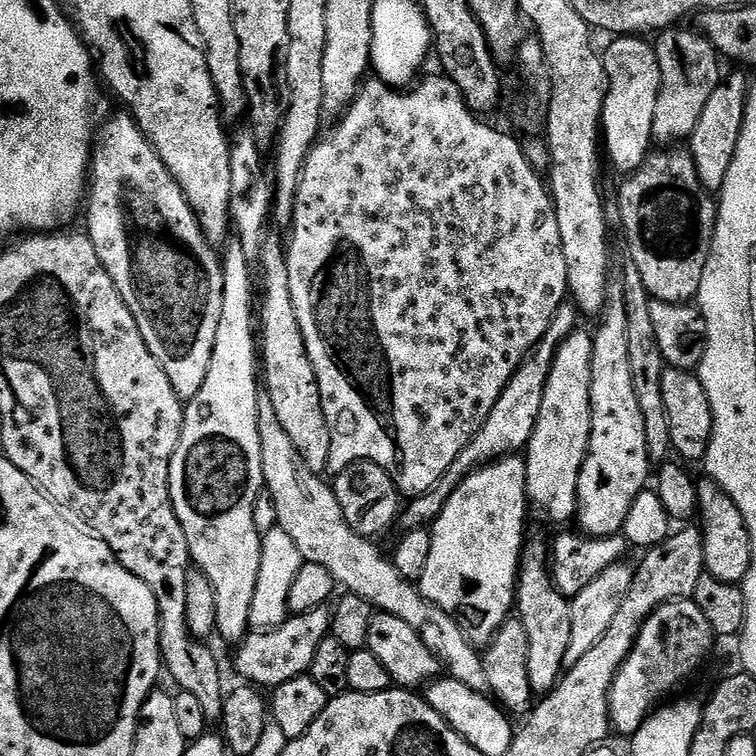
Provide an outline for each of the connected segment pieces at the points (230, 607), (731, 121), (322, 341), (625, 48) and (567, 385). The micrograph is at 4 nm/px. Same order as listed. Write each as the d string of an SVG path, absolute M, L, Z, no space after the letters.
M232 238L229 239L227 244L223 245L222 267L224 269L222 318L218 318L218 334L214 334L214 354L210 358L210 370L206 370L206 382L202 382L202 390L198 390L198 394L194 394L194 398L187 401L184 410L182 438L178 442L178 450L174 450L174 458L170 462L170 498L178 522L182 522L182 530L186 534L191 563L199 568L202 574L206 574L206 578L210 578L210 586L214 586L214 606L218 609L216 632L222 639L229 640L232 646L236 646L250 631L248 622L250 602L254 602L254 586L258 582L258 570L260 569L262 534L254 526L254 502L258 498L258 494L265 491L264 475L262 474L262 442L258 442L258 398L262 395L262 392L258 387L258 332L254 327L254 270L250 261L246 258L246 254L242 251L240 240Z
M742 73L725 75L714 90L714 94L706 98L702 118L698 118L698 126L694 126L690 137L690 151L698 178L707 192L719 193L722 182L726 182L726 173L730 170L730 162L734 162L734 154L738 150L738 138L742 134L749 87L750 81Z
M443 74L437 76L432 76L429 80L421 79L419 83L409 87L407 90L390 88L385 80L379 78L365 79L360 91L352 99L352 105L333 123L337 124L329 132L327 129L308 151L308 157L304 162L304 169L298 182L298 194L294 198L294 214L292 215L290 229L292 241L289 239L286 244L288 269L290 270L290 294L294 298L294 306L298 314L298 326L302 326L302 338L306 342L306 350L310 354L314 374L318 374L322 406L326 414L326 422L330 426L330 438L332 441L330 442L328 472L339 474L342 470L346 470L350 465L356 464L360 460L369 460L378 466L382 466L382 470L386 470L390 474L390 478L396 483L396 489L404 498L415 498L426 494L444 477L446 470L450 470L454 458L458 458L458 454L462 454L462 450L472 441L474 434L478 434L482 422L486 422L486 418L490 418L490 410L494 410L494 402L498 402L502 390L506 390L506 382L510 382L510 378L516 373L518 366L526 359L528 353L536 347L536 343L544 337L546 330L550 326L550 318L554 318L554 314L566 302L568 296L566 258L562 255L562 237L558 234L558 218L554 214L552 195L548 192L541 173L533 168L526 158L523 143L519 139L516 141L510 133L499 132L498 129L483 124L480 121L483 119L477 113L468 109L468 104L464 101L464 92L458 90L458 86L454 86L454 82L448 79L447 76Z
M618 36L608 49L603 49L602 59L608 93L604 99L604 119L602 121L602 148L606 160L623 174L639 170L650 155L653 147L652 127L654 126L654 106L658 106L660 93L660 71L655 47L640 36Z
M577 330L558 346L550 376L546 378L546 394L542 394L542 410L526 449L526 482L528 502L548 520L564 524L578 512L578 474L588 453L592 433L592 332Z

